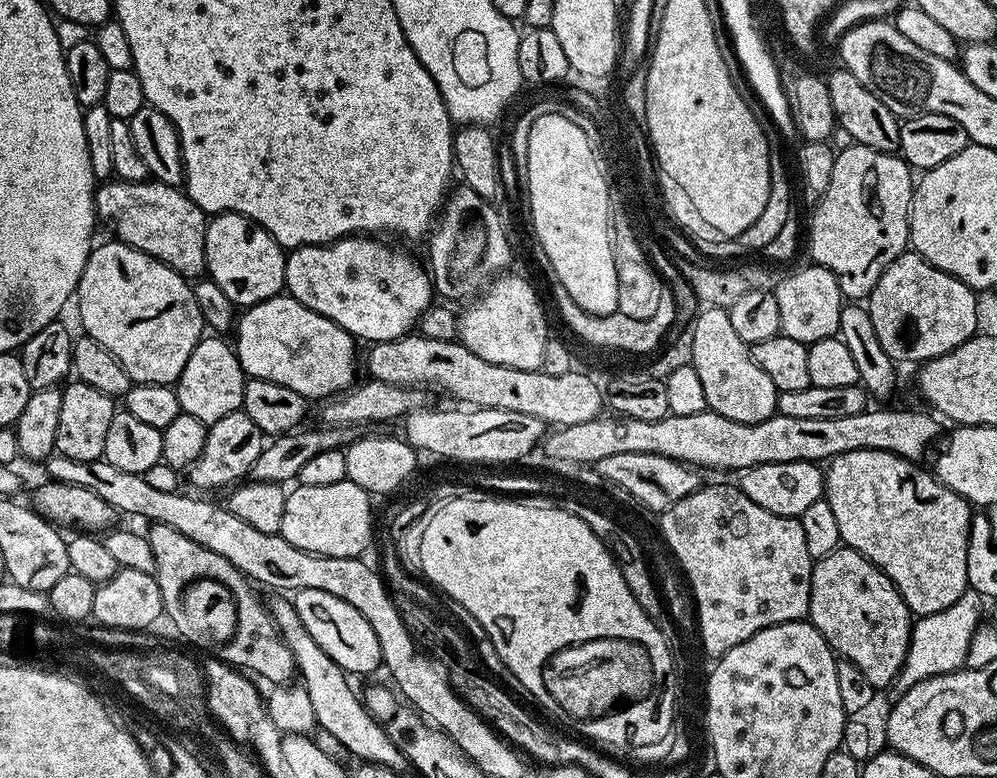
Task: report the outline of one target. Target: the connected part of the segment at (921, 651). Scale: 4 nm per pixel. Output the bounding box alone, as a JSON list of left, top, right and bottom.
[899,590,980,685]

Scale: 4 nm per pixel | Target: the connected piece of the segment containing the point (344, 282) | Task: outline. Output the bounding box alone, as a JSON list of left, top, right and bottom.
[284,234,433,342]

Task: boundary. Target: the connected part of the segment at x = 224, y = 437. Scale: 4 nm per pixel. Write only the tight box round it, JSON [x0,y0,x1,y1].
[186,410,266,488]

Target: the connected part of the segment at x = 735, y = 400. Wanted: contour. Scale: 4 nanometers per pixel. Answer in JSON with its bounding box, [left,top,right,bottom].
[692,307,778,424]

